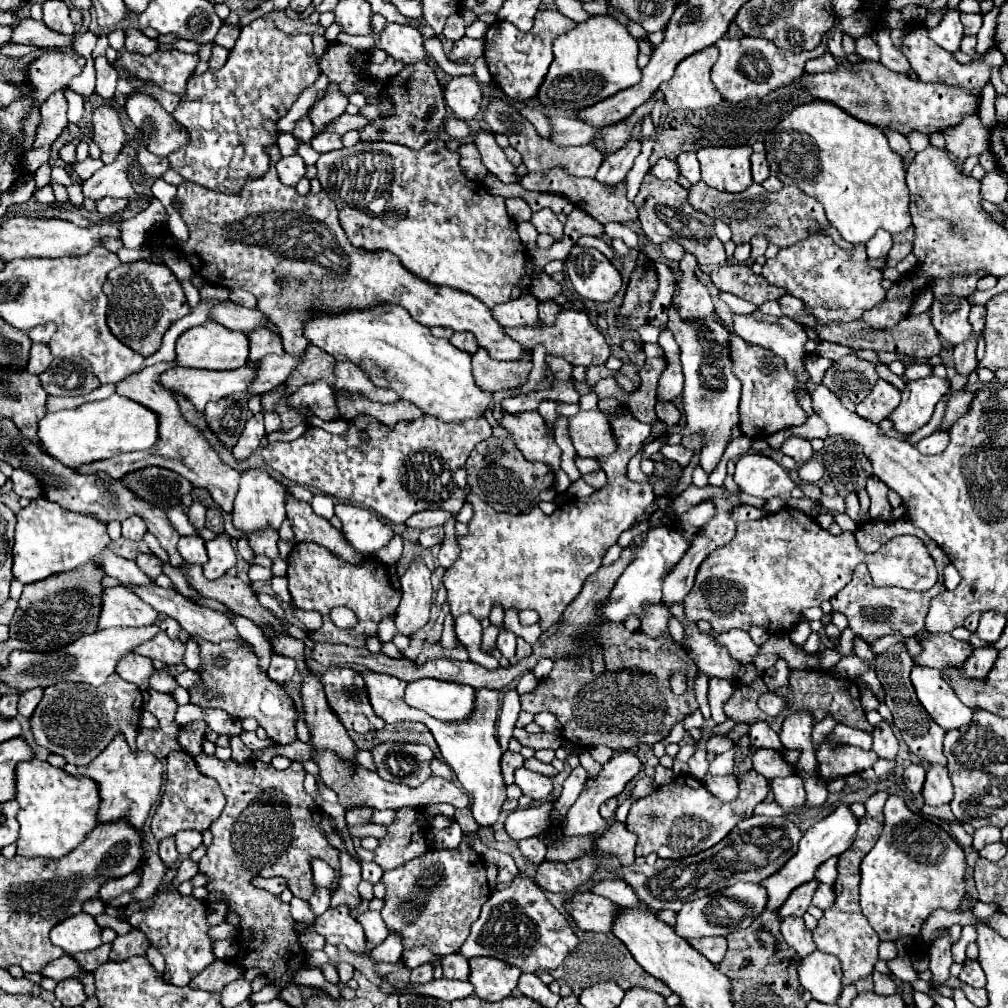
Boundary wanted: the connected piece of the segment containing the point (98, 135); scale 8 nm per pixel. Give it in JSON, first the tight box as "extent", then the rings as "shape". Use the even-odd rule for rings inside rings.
{"extent":[93,104,125,164],"shape":[[[101,104],[93,110],[93,142],[101,148],[101,158],[111,164],[125,144],[125,130],[119,112],[111,104]]]}

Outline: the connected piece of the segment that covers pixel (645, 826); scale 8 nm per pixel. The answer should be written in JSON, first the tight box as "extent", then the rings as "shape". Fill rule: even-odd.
{"extent":[627,770,769,858],"shape":[[[749,770],[739,776],[739,798],[733,802],[721,804],[701,780],[693,776],[677,776],[673,784],[657,788],[653,794],[633,802],[627,828],[637,836],[637,856],[649,856],[655,852],[659,858],[685,858],[709,850],[721,842],[741,820],[753,816],[753,808],[763,802],[769,794],[769,782],[765,776]]]}

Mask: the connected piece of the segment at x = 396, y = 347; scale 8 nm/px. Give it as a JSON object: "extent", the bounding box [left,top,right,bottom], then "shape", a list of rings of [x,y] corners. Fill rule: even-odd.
{"extent":[305,304,495,420],"shape":[[[381,304],[367,312],[319,316],[305,324],[305,336],[337,362],[359,366],[377,388],[393,388],[401,400],[413,402],[423,414],[439,420],[479,420],[495,402],[493,392],[477,386],[471,374],[471,354],[455,348],[445,338],[435,338],[427,326],[415,322],[399,306]]]}

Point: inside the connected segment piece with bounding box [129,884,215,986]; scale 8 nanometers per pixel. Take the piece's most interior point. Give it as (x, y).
(175, 925)

